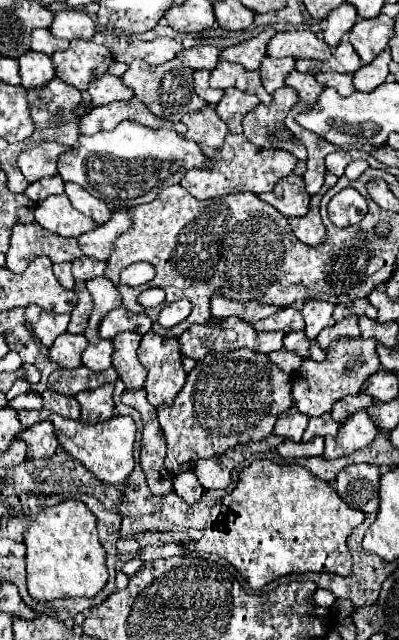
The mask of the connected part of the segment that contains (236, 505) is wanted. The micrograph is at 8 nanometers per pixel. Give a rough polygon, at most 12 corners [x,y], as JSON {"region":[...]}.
{"region":[[262,459],[212,507],[198,551],[252,589],[350,575],[364,513]]}

